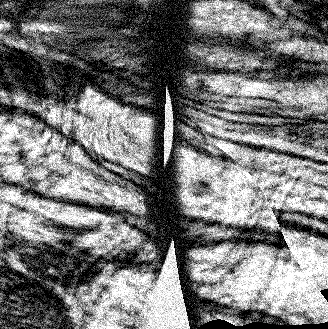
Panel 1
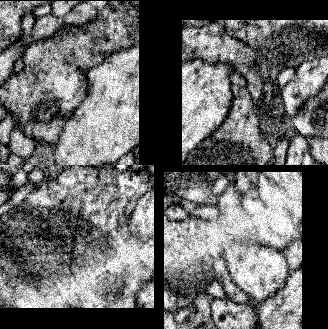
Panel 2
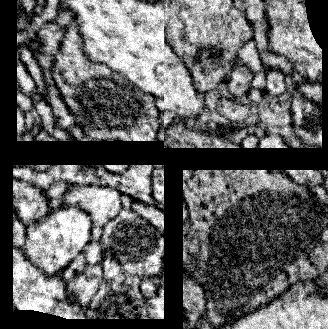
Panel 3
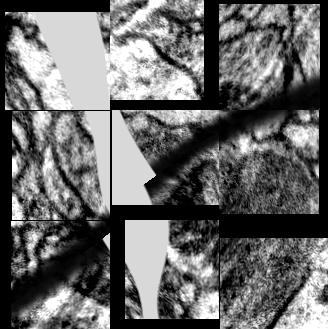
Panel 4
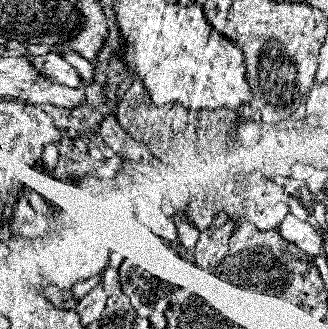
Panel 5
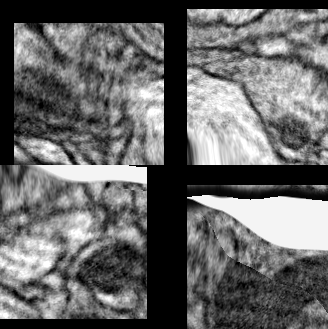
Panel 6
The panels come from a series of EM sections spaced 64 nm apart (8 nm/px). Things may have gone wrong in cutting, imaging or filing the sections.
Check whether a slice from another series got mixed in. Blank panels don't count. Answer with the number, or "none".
1

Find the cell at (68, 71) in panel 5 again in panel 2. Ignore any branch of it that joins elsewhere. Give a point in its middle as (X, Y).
(311, 79)

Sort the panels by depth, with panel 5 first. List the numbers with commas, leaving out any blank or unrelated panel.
5, 4, 6, 3, 2

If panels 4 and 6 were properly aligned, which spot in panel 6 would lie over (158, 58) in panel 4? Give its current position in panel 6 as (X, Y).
(206, 76)

